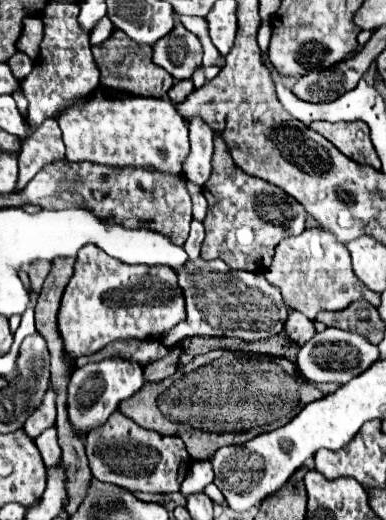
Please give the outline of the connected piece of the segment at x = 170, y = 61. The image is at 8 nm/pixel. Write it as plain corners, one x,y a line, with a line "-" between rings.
176,24
168,36
158,40
152,52
154,64
160,64
176,80
190,80
194,70
202,66
202,44
182,24

